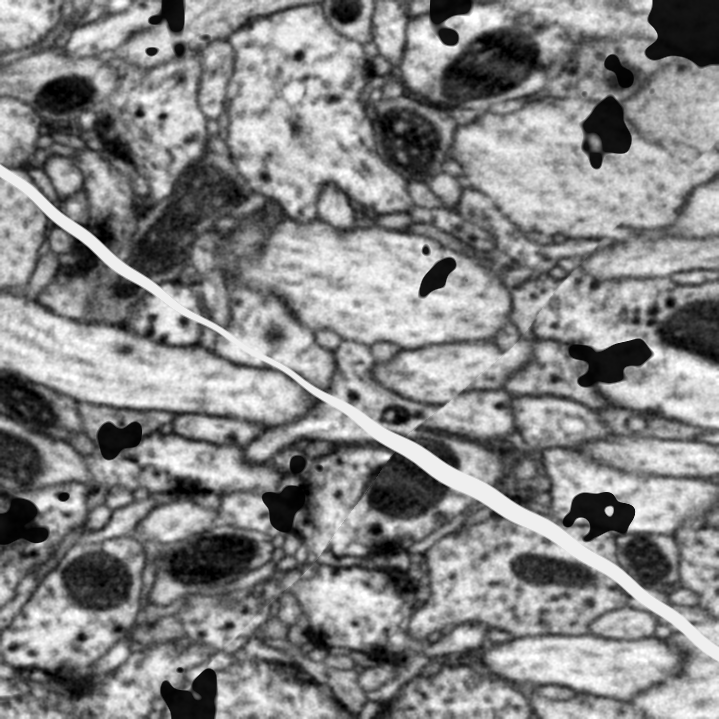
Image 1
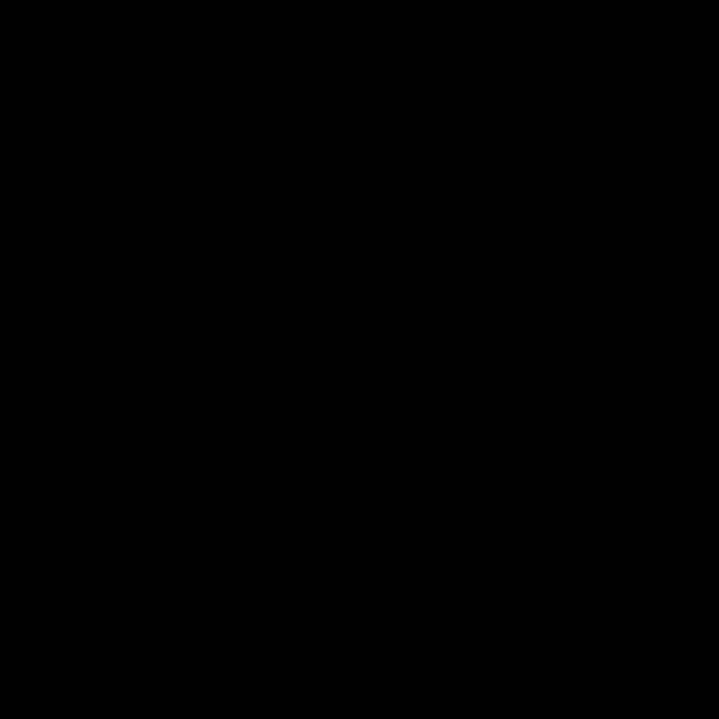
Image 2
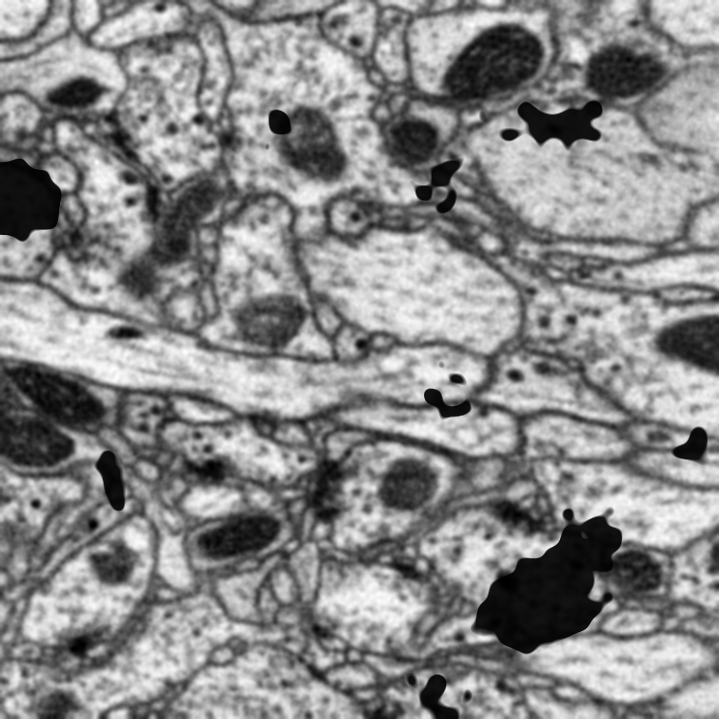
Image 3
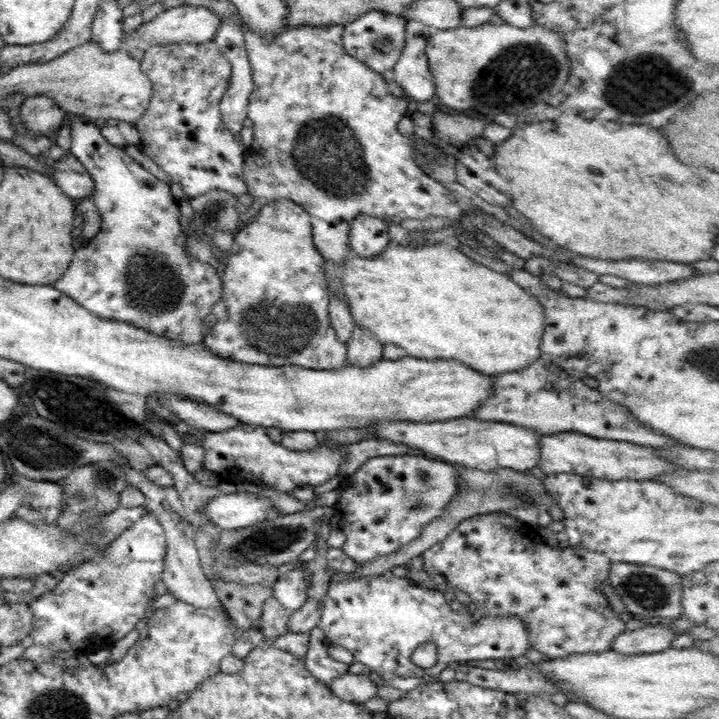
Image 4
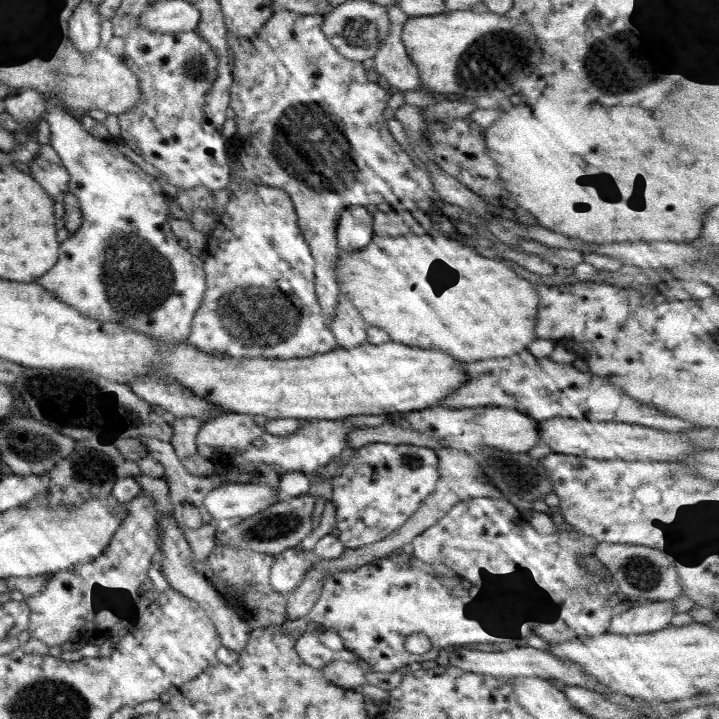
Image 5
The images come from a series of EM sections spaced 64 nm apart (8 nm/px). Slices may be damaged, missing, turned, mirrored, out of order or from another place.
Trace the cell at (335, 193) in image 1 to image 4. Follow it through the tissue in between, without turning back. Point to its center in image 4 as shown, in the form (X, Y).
(367, 236)

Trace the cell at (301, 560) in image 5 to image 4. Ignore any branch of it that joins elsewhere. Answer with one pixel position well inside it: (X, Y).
(290, 591)

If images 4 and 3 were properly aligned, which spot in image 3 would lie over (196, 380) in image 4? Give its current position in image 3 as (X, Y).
(183, 372)

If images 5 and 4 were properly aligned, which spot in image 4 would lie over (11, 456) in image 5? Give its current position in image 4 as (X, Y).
(22, 460)

